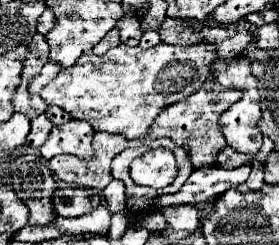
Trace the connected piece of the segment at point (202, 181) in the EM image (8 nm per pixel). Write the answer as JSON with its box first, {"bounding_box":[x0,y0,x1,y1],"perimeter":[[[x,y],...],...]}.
{"bounding_box":[148,165,250,207],"perimeter":[[[242,165],[242,167],[236,167],[232,171],[228,169],[222,169],[222,167],[210,167],[210,169],[196,169],[188,181],[184,183],[184,187],[178,191],[178,193],[170,193],[170,195],[158,195],[156,199],[152,199],[152,203],[148,205],[154,205],[154,207],[174,207],[174,205],[198,205],[198,203],[204,203],[208,201],[210,197],[218,197],[222,195],[224,191],[228,191],[230,187],[236,187],[240,183],[244,183],[248,179],[248,173],[250,173],[250,165]]]}

